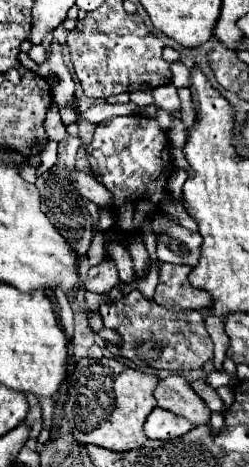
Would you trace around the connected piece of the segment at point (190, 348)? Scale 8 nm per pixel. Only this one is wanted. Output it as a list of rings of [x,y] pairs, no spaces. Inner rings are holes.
[[[139,289],[129,291],[115,305],[101,305],[99,311],[105,327],[117,329],[123,337],[121,357],[133,361],[139,367],[149,365],[167,371],[187,371],[201,369],[207,361],[213,361],[213,341],[205,329],[201,311],[173,313],[171,309],[157,305],[153,299],[145,299]]]

